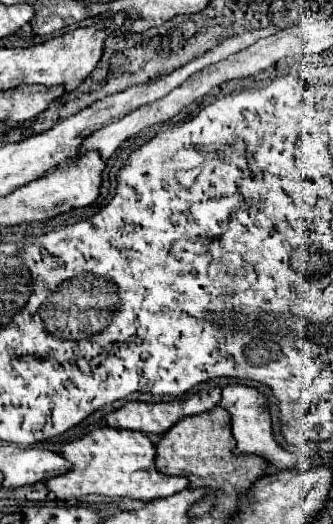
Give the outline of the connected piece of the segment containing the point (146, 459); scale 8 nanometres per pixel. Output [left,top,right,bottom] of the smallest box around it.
[48,428,188,500]

